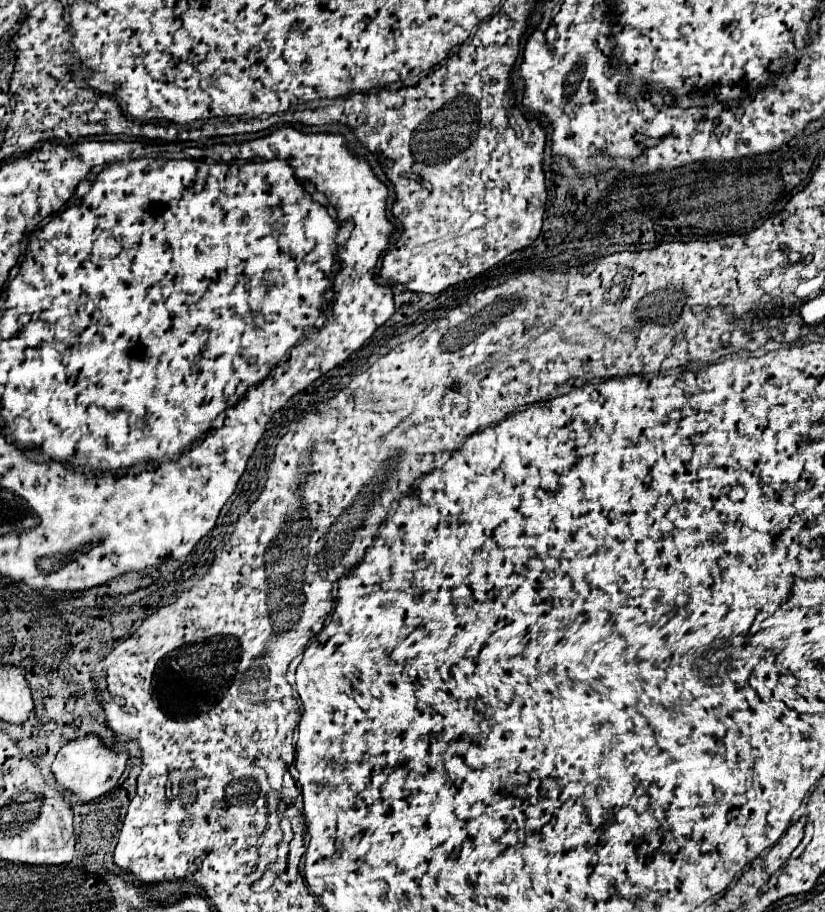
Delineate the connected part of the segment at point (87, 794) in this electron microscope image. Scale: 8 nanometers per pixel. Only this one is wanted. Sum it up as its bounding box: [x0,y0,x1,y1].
[52,732,128,802]

